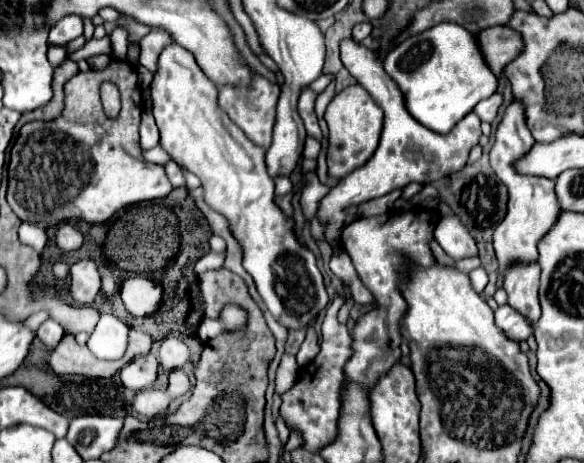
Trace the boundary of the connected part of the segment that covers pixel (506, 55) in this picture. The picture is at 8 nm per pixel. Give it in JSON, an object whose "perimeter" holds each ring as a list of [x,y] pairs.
{"perimeter":[[[492,26],[484,32],[478,32],[478,44],[496,76],[500,76],[504,66],[510,64],[524,48],[522,36],[510,26]]]}

